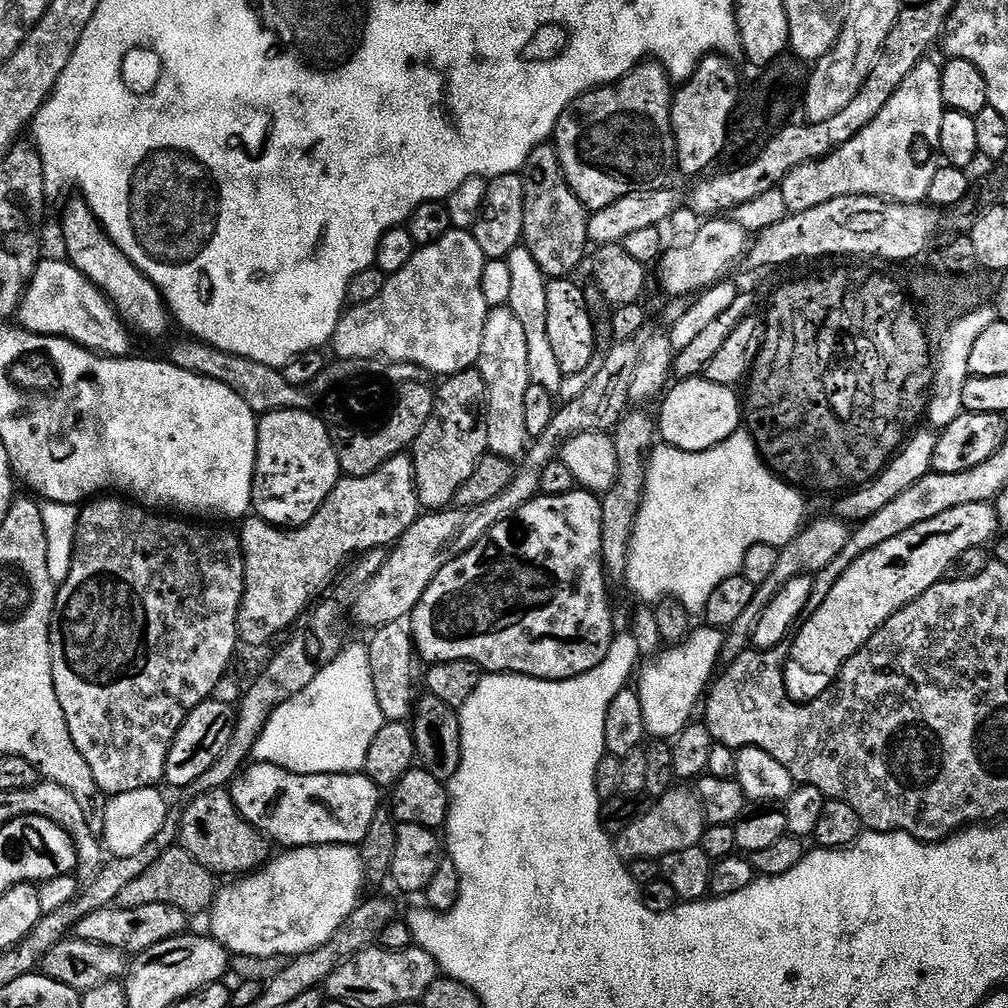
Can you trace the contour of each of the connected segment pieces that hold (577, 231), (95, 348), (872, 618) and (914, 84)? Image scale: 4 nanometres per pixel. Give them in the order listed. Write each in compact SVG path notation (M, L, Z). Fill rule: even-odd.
M545 142L537 146L526 158L523 168L518 173L524 180L524 239L523 247L534 254L534 262L548 278L568 278L572 271L584 260L584 251L589 251L588 217L589 209L573 194L572 188L564 181L562 162L556 153L555 143Z
M46 258L37 265L35 277L29 280L21 296L16 320L29 332L74 341L97 355L123 359L131 353L129 333L108 298L76 267L62 258ZM84 324L88 324L88 336L84 336Z
M968 503L937 511L928 520L914 524L904 531L897 531L888 536L889 540L884 540L881 544L874 545L869 552L862 553L833 582L832 589L824 596L824 601L816 609L811 609L812 617L810 612L807 619L795 629L790 645L792 644L792 656L796 659L797 666L812 676L835 677L846 661L865 647L872 635L885 627L896 612L914 602L920 595L926 594L926 590L930 590L935 584L941 583L949 575L947 572L959 556L986 543L991 537L992 540L995 537L994 530L999 524L995 507L991 503Z
M923 58L914 66L885 108L857 136L827 156L789 172L779 187L789 213L808 211L843 195L879 196L897 204L919 204L928 200L930 182L938 167L940 127L946 111L942 98L942 68L930 59Z

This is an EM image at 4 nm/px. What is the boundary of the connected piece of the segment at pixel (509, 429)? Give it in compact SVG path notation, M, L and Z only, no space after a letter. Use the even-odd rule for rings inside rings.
M507 306L493 307L488 313L488 321L484 327L478 371L486 386L487 451L508 462L515 461L515 456L516 459L523 457L526 451L524 439L529 439L530 436L527 420L523 416L526 390L531 383L527 348L525 332L512 309Z

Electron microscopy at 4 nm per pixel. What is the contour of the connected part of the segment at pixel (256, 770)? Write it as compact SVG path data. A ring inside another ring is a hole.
M252 762L247 765L239 773L230 784L230 791L232 793L232 801L236 803L236 809L240 811L240 816L256 828L265 838L267 838L273 845L281 844L280 848L287 850L300 847L318 847L323 844L348 844L360 846L367 837L367 832L374 828L376 823L376 811L380 808L380 796L382 796L381 789L376 787L376 783L371 780L367 774L359 772L343 772L342 774L310 774L303 776L297 772L287 772L284 768L279 768L273 764L262 764L259 762Z

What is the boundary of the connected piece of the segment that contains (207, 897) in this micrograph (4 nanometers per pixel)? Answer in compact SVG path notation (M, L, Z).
M180 846L162 853L156 861L153 859L140 877L131 877L128 882L129 884L118 892L118 904L121 908L138 908L149 906L151 903L162 903L177 907L184 913L193 914L202 911L204 907L207 909L218 895L218 885L215 884L217 881L213 873L203 868Z

